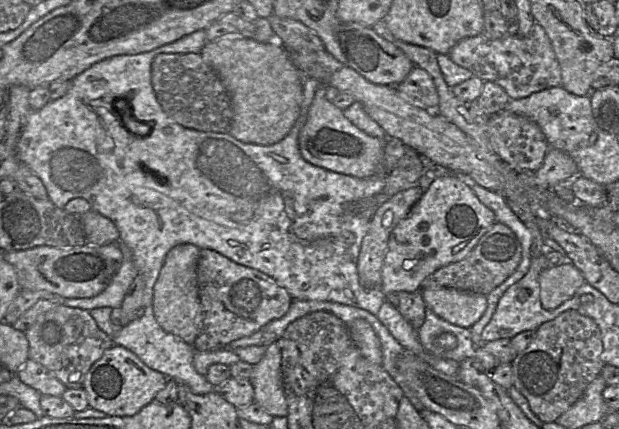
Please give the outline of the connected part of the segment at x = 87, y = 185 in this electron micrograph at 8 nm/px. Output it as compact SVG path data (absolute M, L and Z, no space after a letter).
M197 30L178 39L177 41L160 46L151 51L135 55L117 55L95 63L72 79L72 86L63 97L54 101L50 100L43 108L35 111L31 110L29 112L16 146L17 159L19 162L26 164L41 179L47 190L48 197L53 204L55 204L58 208L63 209L71 199L86 199L90 203L92 210L95 210L113 221L120 233L119 240L131 250L133 263L138 271L138 274L143 275L145 281L143 314L139 318L136 318L132 322L128 323L128 325L123 327L121 330L117 331L112 337L113 343L129 349L148 367L161 372L169 379L174 379L179 384L187 386L194 394L204 395L214 390L214 386L206 379L206 377L198 373L194 368L193 359L196 350L193 345L190 345L173 334L166 332L155 319L153 311L154 286L164 264L166 254L170 249L178 244L190 243L196 245L200 249L215 250L238 264L257 269L267 274L281 287L284 287L293 299L330 301L365 309L371 314L377 316L379 321L388 329L391 335L404 347L405 350L419 356L435 369L448 375L456 376L459 363L454 360L436 357L426 352L419 340L418 329L414 328L401 315L397 307L394 307L389 301L385 300L385 295L380 287L367 289L360 284L357 263L361 242L366 235L370 221L377 210L375 204L362 203L371 199L383 189L385 186L385 175L373 175L367 178L357 178L326 170L322 167L312 165L303 159L298 147L298 136L300 130L306 123L309 108L319 86L319 82L316 79L303 76L303 101L301 104L300 115L288 135L272 145L242 143L232 137L228 132L202 132L189 129L178 124L162 109L162 106L157 100L156 93L151 82L151 66L153 59L158 54L200 53L206 43L207 39L205 30Z

